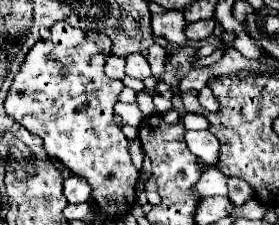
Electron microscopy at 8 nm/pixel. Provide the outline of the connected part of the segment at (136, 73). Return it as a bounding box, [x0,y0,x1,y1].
[126,53,150,79]

